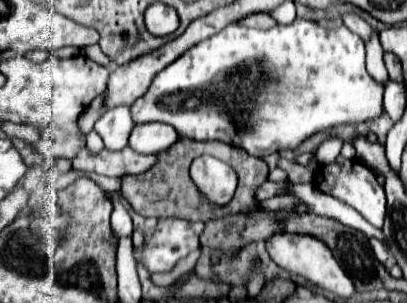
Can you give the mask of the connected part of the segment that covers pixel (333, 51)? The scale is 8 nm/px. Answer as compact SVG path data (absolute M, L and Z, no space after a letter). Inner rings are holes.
M296 17L296 21L290 23L290 25L274 25L272 29L266 29L266 31L248 29L248 27L240 27L240 25L228 25L226 29L222 29L222 33L216 33L214 37L194 45L194 49L186 51L178 61L170 63L166 69L162 69L154 77L150 89L142 97L138 97L136 103L132 105L132 115L134 115L134 123L148 123L148 121L170 123L178 131L178 135L184 135L184 137L190 137L190 139L196 139L196 141L222 141L226 145L240 147L240 149L244 149L246 153L250 153L254 157L266 157L266 155L282 151L282 149L298 149L308 137L312 137L312 135L316 135L320 131L328 131L328 129L338 127L338 125L360 125L360 123L378 119L384 113L382 95L384 95L384 85L378 83L374 77L370 77L370 73L366 71L366 65L364 65L364 41L356 33L352 33L344 25L340 25L340 27L324 27L324 25L316 23L316 21ZM248 75L254 75L254 91L244 95L244 83L248 87Z

